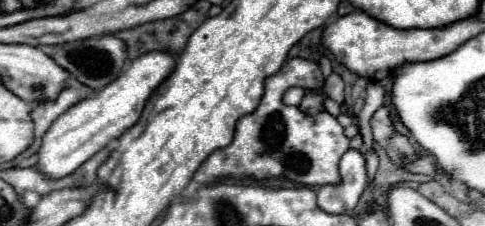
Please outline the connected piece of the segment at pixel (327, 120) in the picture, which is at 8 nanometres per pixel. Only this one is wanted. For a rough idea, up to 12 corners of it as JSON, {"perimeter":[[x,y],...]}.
{"perimeter":[[287,59],[259,107],[193,181],[339,183],[349,149],[329,113],[283,105],[323,85],[315,61]]}

